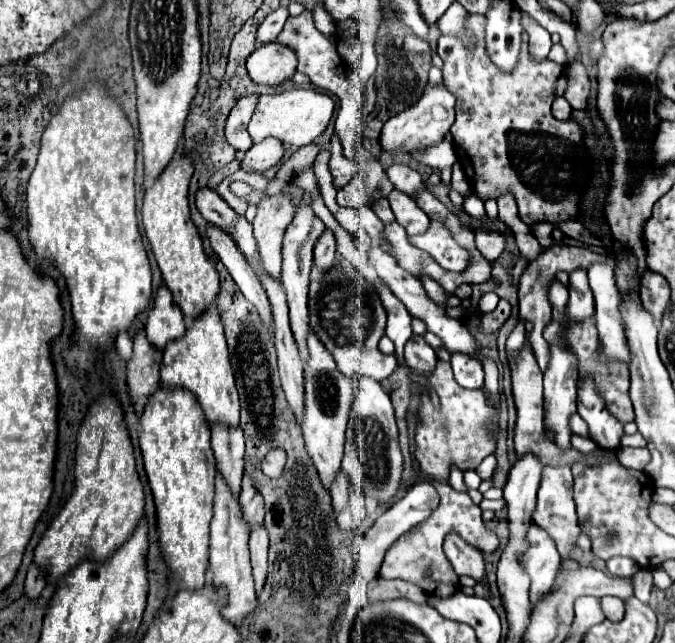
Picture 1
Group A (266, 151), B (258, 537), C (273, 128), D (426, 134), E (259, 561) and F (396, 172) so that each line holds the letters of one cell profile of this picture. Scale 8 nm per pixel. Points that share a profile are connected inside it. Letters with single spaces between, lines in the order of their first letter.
A
B E
C
D
F

